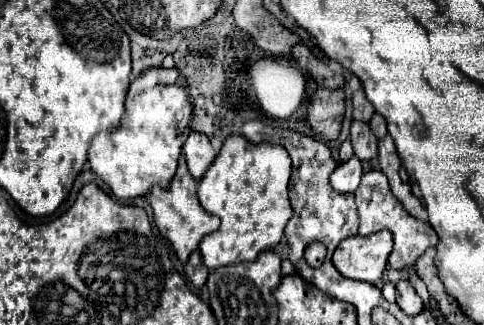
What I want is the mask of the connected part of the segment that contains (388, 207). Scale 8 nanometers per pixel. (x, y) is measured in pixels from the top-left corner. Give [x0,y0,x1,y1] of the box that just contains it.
[355,171,439,269]

